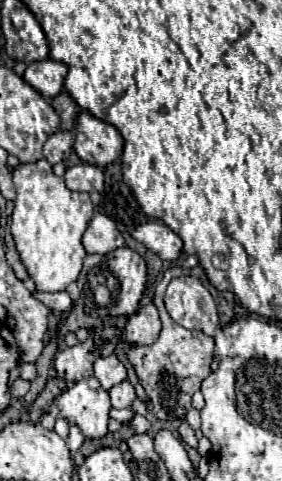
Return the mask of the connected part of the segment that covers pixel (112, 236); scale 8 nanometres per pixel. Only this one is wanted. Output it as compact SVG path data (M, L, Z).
M96 213L92 217L92 221L88 223L88 229L82 237L82 243L84 243L86 253L106 255L118 247L124 247L124 237L120 235L116 223L110 217Z

